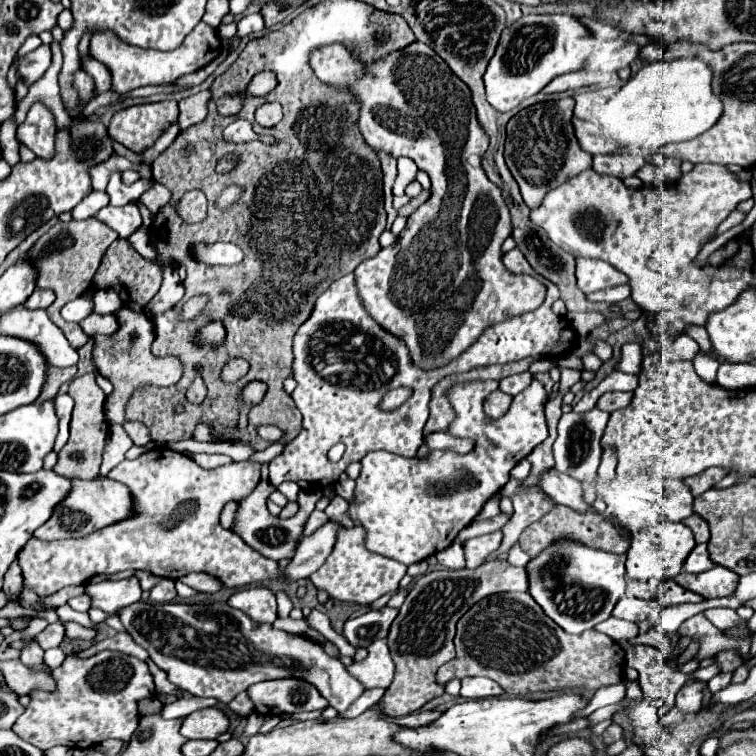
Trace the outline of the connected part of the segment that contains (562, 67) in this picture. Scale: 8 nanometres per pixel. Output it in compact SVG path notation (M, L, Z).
M528 14L502 32L496 54L484 74L486 98L498 110L516 108L524 98L538 94L552 78L584 68L594 48L592 32L568 14Z

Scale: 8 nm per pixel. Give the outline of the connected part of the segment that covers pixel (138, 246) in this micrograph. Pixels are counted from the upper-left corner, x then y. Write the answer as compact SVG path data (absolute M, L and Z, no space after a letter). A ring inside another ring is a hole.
M140 228L140 230L136 230L130 238L128 238L128 242L134 246L134 250L140 254L140 256L144 256L146 260L160 260L158 256L156 256L156 252L154 252L154 246L152 246L152 240L150 240L150 236L148 236L148 228Z

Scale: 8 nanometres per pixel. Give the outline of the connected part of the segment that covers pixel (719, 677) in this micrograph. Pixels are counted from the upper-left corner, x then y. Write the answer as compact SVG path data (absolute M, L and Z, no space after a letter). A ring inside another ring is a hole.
M718 673L710 681L707 682L708 688L712 694L726 688L732 678L733 673Z

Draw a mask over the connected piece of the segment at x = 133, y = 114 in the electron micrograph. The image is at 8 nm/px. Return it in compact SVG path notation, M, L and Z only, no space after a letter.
M164 100L156 104L140 104L118 110L110 122L110 138L124 144L128 150L140 154L150 148L162 132L178 122L176 100Z

